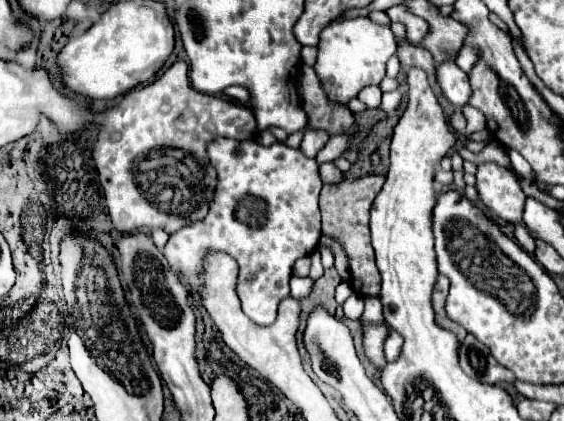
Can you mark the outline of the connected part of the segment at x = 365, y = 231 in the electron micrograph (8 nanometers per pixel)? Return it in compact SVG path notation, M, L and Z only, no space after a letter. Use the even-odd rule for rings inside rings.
M367 175L353 181L339 181L335 185L323 185L319 207L323 217L323 235L333 237L341 243L349 257L349 285L357 295L363 297L379 297L381 291L381 275L375 267L375 253L369 239L369 209L377 193L381 191L385 177L383 175Z

